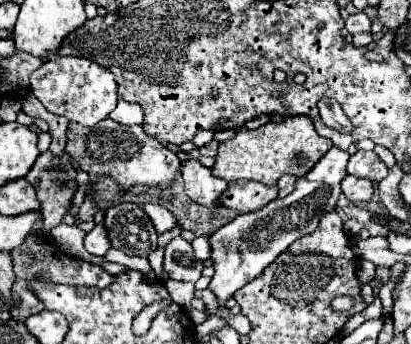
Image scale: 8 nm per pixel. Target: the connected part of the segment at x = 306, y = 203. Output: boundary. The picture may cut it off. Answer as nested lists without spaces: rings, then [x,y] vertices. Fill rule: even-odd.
[[[333,146],[323,156],[323,160],[319,160],[319,164],[315,164],[315,168],[307,172],[307,176],[297,178],[295,190],[287,198],[275,198],[257,212],[239,214],[235,220],[221,226],[209,236],[211,260],[215,268],[209,290],[217,296],[219,306],[225,306],[225,302],[239,288],[243,288],[243,284],[255,280],[255,276],[259,276],[259,272],[263,272],[267,264],[271,264],[279,254],[283,254],[295,240],[313,232],[319,220],[327,212],[335,210],[337,198],[342,193],[339,182],[347,176],[349,156],[349,152]]]

